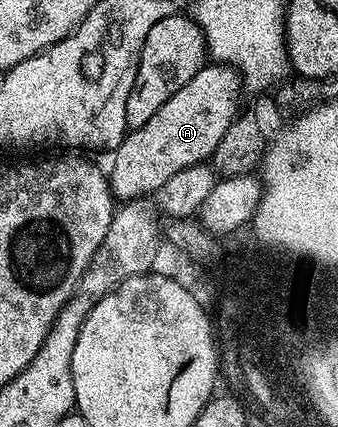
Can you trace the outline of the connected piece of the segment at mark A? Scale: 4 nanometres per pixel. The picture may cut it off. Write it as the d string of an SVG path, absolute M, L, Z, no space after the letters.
M203 65L188 85L180 85L180 89L152 113L152 118L145 125L133 128L112 153L114 160L108 166L108 178L115 200L138 201L153 196L160 185L164 185L168 177L176 177L180 169L206 163L216 145L220 145L220 137L228 133L228 125L238 118L241 95L244 95L242 76L233 67Z

